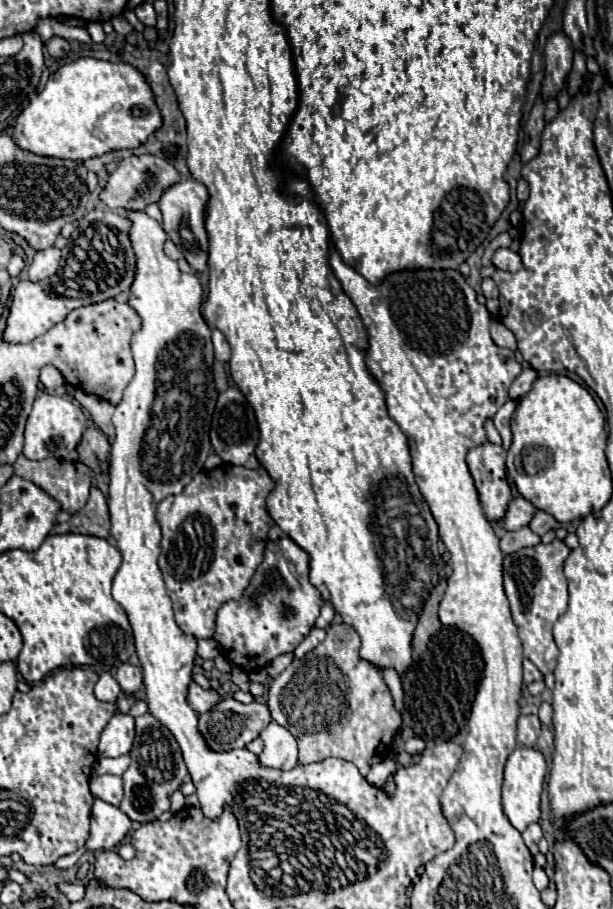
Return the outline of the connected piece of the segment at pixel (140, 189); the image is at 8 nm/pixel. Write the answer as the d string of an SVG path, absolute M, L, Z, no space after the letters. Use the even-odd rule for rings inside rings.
M152 154L130 156L130 158L124 158L118 164L118 168L110 174L110 182L100 192L100 200L106 202L110 208L118 208L118 210L144 210L146 204L158 202L158 196L162 196L162 188L168 188L178 180L180 180L180 174L164 158L152 156Z

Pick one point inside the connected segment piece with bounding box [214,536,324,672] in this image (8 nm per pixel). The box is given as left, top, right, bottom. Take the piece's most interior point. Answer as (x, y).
(279, 607)

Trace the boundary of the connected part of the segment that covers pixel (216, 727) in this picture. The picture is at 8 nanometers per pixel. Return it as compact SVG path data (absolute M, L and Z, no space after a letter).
M234 698L220 700L214 708L198 716L198 730L204 736L206 744L216 752L228 752L236 748L244 748L250 740L260 736L260 732L270 724L270 712L264 704L252 702L252 704L240 704Z

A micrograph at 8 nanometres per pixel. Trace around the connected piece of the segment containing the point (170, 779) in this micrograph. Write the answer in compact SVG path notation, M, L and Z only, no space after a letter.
M144 714L134 718L136 722L136 738L134 746L130 750L132 764L124 772L124 800L120 804L120 810L134 822L146 824L156 820L162 812L170 808L170 796L174 790L180 788L184 778L188 776L182 752L178 748L178 742L174 740L172 732L162 726L152 714Z

